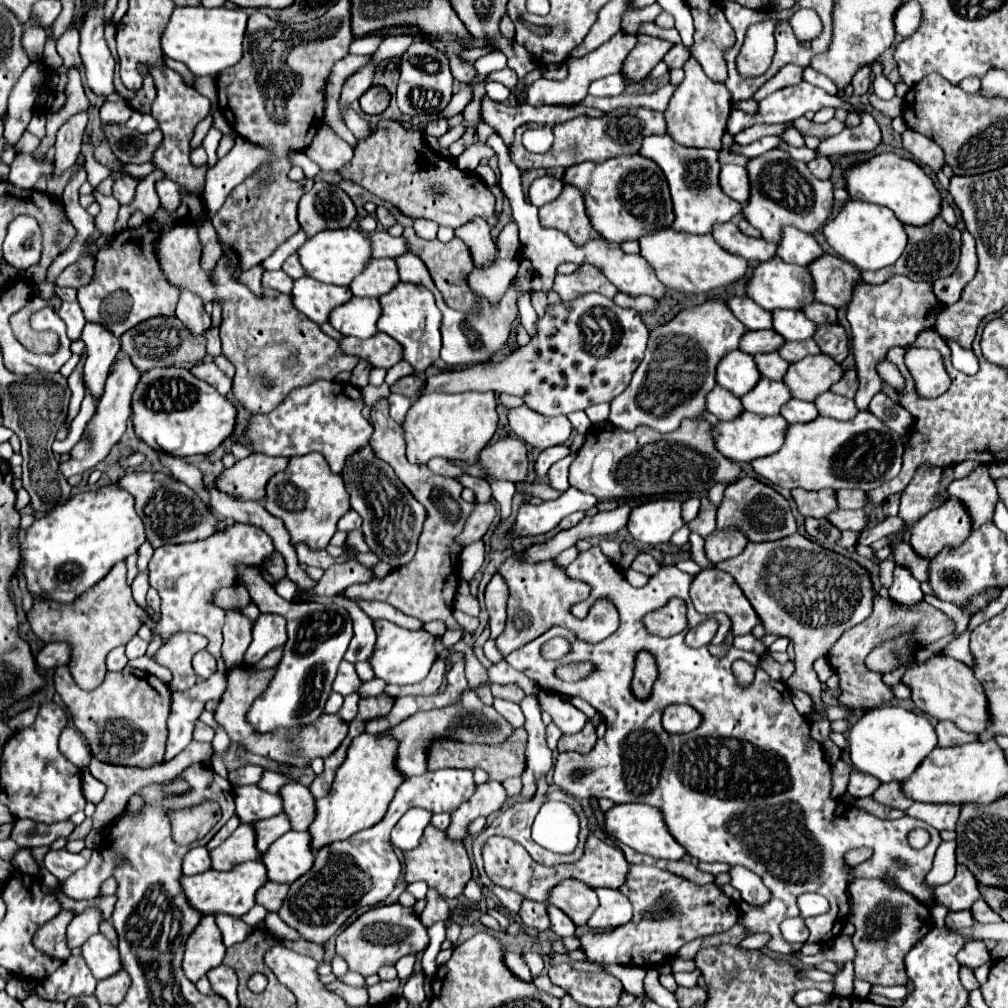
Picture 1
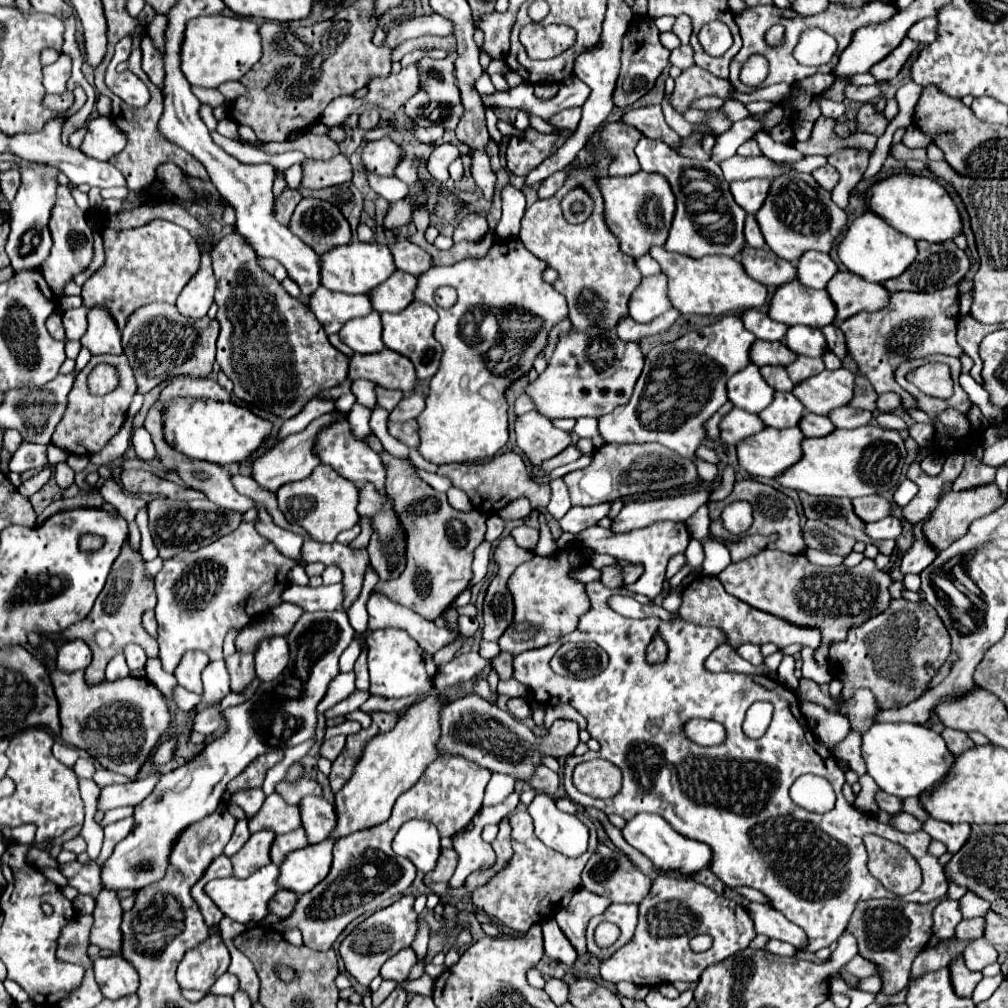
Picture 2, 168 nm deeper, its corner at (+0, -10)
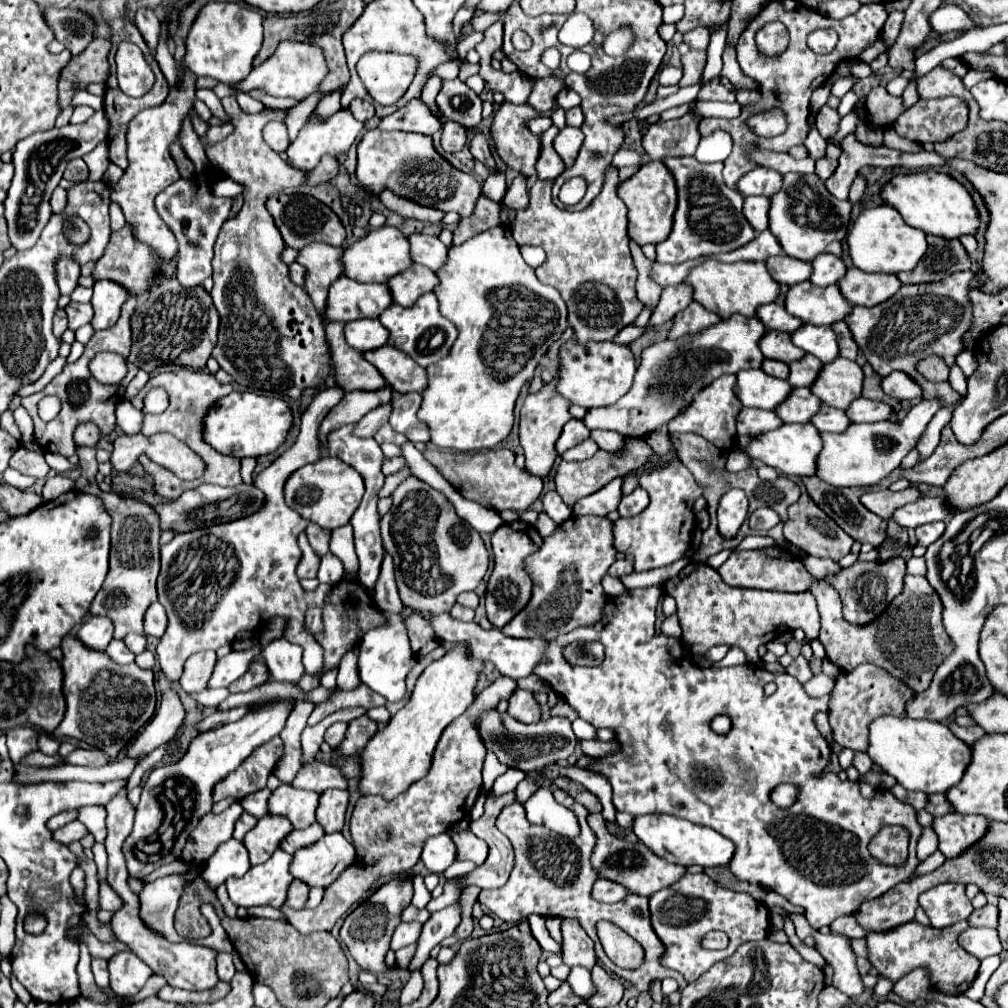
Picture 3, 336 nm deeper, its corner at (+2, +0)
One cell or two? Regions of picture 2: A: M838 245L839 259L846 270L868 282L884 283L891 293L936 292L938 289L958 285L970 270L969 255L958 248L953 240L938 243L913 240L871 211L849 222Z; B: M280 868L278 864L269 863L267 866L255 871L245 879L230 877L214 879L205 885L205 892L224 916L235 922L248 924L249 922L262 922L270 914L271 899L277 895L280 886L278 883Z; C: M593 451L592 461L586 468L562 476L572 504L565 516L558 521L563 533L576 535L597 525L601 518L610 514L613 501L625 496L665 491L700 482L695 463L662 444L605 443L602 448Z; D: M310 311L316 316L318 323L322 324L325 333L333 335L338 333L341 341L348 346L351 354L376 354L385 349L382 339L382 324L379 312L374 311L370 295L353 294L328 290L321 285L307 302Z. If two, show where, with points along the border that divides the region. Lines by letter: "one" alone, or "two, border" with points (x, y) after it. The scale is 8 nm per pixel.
A: two, border (916, 241), (916, 257), (897, 277), (888, 279), (884, 283)
B: one
C: two, border (611, 503), (603, 502), (595, 505), (572, 506)
D: two, border (373, 312), (349, 319), (340, 328), (338, 333)

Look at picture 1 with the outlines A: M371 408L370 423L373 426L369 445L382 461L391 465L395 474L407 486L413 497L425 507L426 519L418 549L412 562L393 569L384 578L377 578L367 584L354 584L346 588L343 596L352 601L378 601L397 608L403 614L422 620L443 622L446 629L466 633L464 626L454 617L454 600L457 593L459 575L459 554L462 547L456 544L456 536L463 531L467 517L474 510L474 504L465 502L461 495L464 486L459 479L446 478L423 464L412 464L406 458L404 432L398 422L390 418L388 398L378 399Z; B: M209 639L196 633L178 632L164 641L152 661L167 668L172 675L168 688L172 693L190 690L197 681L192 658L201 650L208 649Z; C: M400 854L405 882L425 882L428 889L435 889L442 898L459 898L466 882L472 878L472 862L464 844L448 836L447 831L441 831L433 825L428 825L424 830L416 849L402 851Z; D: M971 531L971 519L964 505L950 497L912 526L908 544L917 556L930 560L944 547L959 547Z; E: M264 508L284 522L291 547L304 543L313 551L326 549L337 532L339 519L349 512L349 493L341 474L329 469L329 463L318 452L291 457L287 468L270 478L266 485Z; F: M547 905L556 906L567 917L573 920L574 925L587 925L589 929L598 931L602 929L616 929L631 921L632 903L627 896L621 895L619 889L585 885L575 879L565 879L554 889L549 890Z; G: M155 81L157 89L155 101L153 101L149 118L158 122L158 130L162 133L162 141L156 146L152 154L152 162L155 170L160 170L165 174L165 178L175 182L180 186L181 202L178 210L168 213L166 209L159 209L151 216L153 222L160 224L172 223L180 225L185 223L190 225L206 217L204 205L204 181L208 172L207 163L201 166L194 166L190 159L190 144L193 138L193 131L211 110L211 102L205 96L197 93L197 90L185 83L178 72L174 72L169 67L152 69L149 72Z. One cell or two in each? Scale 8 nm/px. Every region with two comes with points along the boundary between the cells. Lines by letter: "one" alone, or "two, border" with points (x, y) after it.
A: one
B: one
C: one
D: one
E: one
F: two, border (594, 888), (593, 891), (599, 903), (586, 923)
G: one

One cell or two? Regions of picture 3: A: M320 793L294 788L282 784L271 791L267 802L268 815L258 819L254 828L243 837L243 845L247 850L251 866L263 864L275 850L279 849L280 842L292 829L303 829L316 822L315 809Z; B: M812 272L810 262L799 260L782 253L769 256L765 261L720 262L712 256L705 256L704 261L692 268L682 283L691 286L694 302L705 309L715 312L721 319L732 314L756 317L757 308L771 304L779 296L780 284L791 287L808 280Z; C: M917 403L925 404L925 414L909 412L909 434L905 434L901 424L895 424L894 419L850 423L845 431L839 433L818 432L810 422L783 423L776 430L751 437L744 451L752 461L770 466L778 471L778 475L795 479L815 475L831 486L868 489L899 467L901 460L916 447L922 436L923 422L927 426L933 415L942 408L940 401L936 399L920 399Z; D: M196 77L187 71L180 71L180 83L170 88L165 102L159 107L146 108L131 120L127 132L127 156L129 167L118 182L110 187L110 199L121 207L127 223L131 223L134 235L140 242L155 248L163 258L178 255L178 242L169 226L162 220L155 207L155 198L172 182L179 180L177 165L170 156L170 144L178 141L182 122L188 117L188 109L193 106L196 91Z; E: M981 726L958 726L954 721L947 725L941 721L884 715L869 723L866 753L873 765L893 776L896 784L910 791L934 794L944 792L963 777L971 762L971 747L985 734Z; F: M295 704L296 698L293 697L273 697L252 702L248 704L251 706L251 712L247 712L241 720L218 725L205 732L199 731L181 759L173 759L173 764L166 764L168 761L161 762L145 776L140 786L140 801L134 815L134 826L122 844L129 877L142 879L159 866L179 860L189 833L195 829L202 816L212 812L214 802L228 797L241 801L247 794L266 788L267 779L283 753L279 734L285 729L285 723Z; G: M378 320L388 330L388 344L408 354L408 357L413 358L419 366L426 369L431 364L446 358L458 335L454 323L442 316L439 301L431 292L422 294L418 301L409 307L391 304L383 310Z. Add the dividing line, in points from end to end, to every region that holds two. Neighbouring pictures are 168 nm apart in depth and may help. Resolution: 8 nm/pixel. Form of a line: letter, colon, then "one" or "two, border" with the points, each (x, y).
A: two, border (268, 815), (283, 816), (293, 828)
B: two, border (764, 261), (766, 270), (779, 285)
C: two, border (820, 432), (818, 436), (821, 441), (821, 447), (815, 458), (815, 474)
D: one
E: two, border (947, 725), (946, 727), (969, 747)
F: two, border (278, 737), (273, 737), (259, 745), (224, 777), (213, 789), (214, 801)
G: one

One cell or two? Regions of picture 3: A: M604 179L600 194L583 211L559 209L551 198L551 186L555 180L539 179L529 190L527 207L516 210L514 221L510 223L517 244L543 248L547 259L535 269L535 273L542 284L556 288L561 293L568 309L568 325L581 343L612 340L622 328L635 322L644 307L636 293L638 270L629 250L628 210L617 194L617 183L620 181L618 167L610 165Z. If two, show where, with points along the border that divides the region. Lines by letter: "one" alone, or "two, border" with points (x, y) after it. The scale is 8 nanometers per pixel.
A: one

